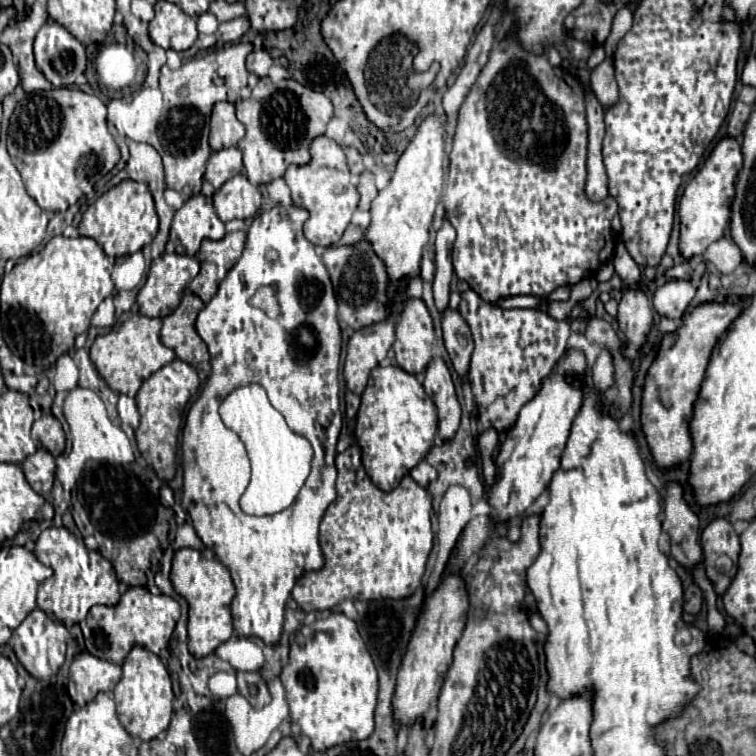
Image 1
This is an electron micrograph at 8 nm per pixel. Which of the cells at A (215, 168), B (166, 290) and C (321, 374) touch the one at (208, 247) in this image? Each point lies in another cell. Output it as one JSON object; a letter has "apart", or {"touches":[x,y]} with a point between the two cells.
{"A":"apart","B":{"touches":[196,274]},"C":{"touches":[228,271]}}

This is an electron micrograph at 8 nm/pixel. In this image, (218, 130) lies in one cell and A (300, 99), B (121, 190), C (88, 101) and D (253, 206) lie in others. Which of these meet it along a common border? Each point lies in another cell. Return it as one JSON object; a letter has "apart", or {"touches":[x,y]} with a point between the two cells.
{"A":{"touches":[244,127]},"B":"apart","C":"apart","D":"apart"}

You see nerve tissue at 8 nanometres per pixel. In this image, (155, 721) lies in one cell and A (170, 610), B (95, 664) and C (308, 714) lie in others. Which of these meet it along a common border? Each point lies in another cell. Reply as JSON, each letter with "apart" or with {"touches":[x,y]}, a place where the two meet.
{"A":{"touches":[142,647]},"B":{"touches":[120,677]},"C":"apart"}

